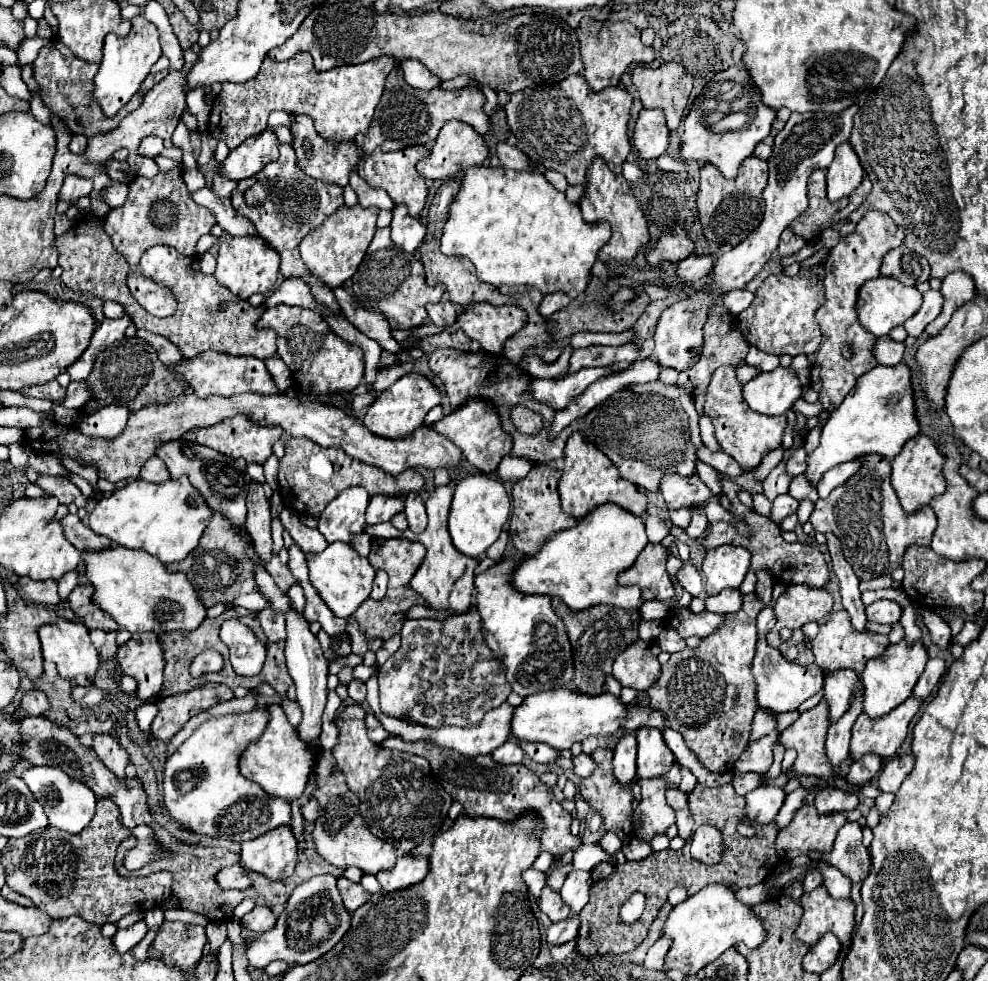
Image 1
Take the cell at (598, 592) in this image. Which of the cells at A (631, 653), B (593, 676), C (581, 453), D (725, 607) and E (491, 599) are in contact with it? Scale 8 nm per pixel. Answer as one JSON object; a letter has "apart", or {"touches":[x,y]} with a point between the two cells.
{"A":"apart","B":{"touches":[592,606]},"C":{"touches":[616,505]},"D":"apart","E":{"touches":[524,593]}}

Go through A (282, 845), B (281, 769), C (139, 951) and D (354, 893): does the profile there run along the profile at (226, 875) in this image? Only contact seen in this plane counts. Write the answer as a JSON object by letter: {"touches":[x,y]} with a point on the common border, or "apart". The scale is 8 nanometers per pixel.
{"A":{"touches":[244,867]},"B":"apart","C":"apart","D":"apart"}

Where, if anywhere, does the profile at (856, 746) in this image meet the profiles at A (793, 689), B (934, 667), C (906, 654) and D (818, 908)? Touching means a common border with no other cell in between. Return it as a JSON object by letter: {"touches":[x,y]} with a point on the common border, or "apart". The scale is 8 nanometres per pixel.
{"A":"apart","B":{"touches":[916,698]},"C":{"touches":[887,713]},"D":"apart"}

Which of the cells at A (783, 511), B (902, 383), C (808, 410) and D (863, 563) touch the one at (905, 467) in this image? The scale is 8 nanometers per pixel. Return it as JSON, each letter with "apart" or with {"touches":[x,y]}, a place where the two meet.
{"A":"apart","B":{"touches":[902,447]},"C":"apart","D":{"touches":[898,496]}}

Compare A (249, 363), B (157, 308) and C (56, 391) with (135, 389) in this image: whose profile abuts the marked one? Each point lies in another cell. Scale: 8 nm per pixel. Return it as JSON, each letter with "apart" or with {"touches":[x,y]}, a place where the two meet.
{"A":{"touches":[176,374]},"B":"apart","C":"apart"}

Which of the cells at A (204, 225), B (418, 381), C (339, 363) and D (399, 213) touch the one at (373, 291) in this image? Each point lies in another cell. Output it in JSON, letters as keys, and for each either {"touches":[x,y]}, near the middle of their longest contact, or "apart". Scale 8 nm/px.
{"A":"apart","B":"apart","C":"apart","D":{"touches":[398,245]}}

